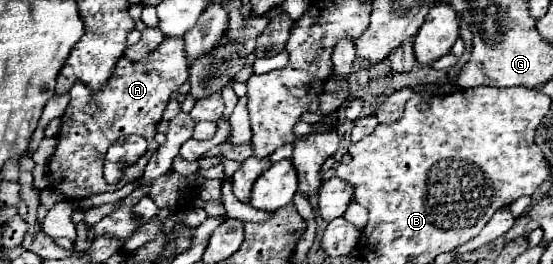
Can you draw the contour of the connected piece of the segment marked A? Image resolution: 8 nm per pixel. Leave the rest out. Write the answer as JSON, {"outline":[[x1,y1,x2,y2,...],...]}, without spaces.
{"outline":[[167,37,155,51,143,57,143,61,129,61,125,57,119,59,115,73,103,91,95,93,89,87,83,87,83,83,75,83,75,87,69,91,71,101,67,113,61,119,65,127,61,127,61,133,57,135,57,149,49,161,51,189,61,191,67,199,73,201,121,189,125,185,123,181,109,185,103,177,103,157,107,149,119,137,137,133,151,143,151,149,145,155,147,165,151,153,155,151,153,147,157,147,157,123,161,121,171,93,175,93,187,81,187,77,189,65,183,49,183,37]]}

